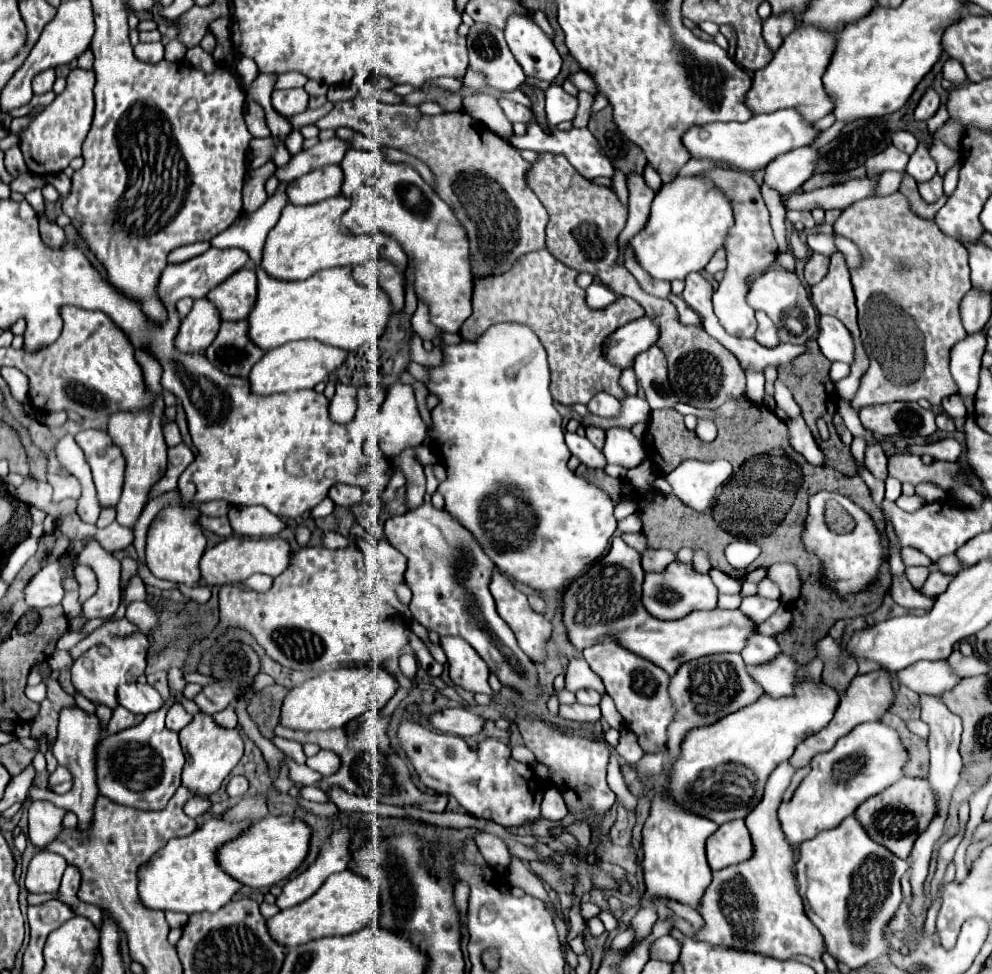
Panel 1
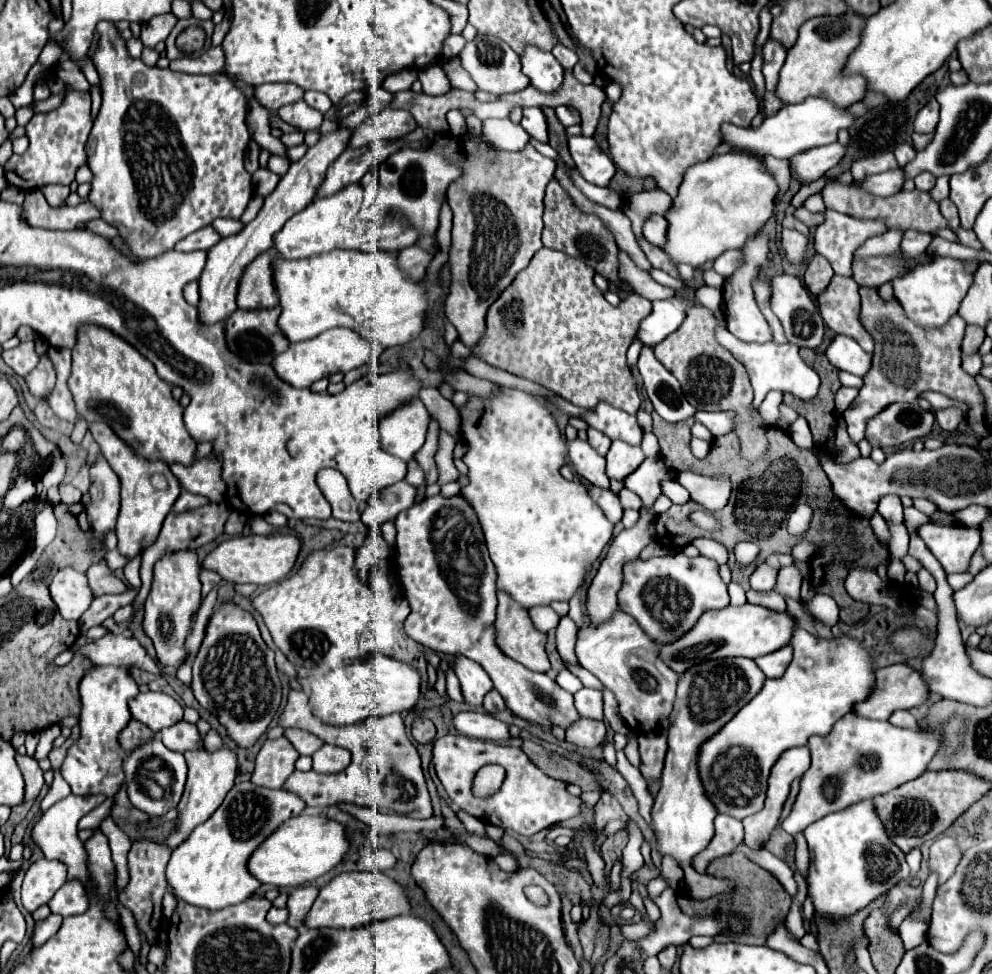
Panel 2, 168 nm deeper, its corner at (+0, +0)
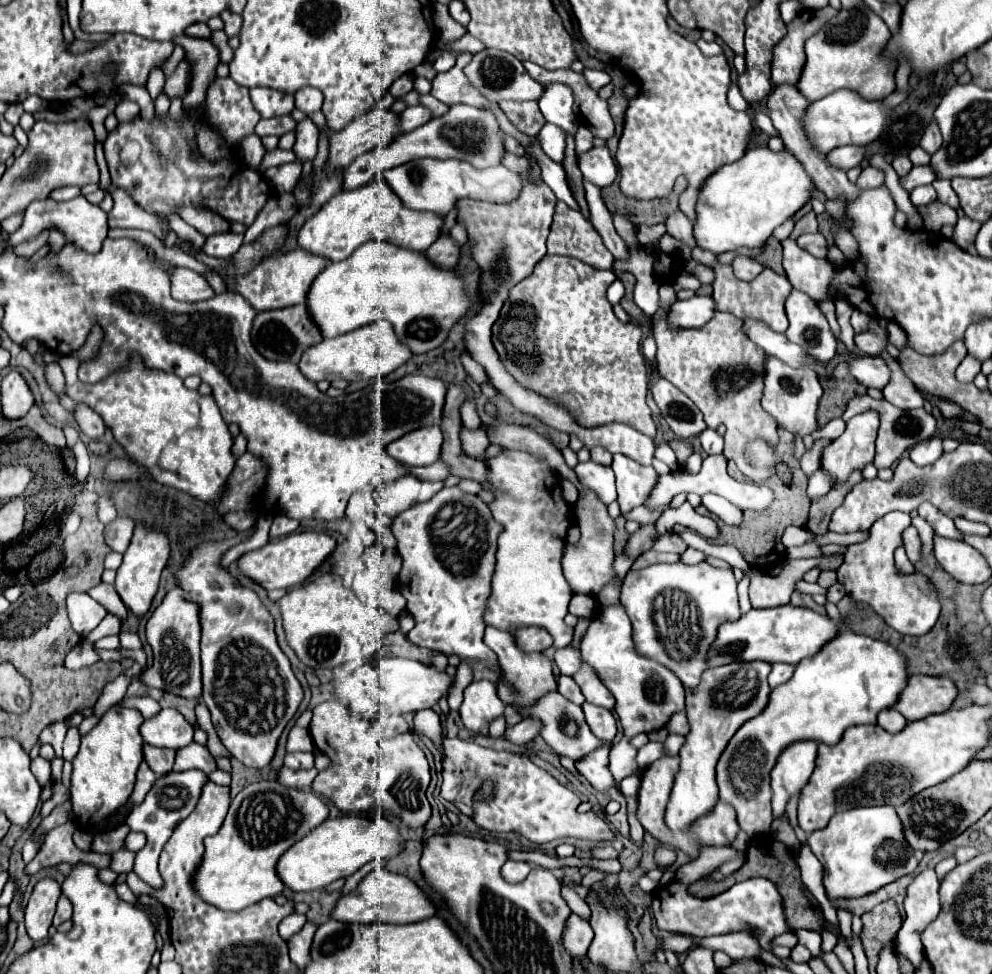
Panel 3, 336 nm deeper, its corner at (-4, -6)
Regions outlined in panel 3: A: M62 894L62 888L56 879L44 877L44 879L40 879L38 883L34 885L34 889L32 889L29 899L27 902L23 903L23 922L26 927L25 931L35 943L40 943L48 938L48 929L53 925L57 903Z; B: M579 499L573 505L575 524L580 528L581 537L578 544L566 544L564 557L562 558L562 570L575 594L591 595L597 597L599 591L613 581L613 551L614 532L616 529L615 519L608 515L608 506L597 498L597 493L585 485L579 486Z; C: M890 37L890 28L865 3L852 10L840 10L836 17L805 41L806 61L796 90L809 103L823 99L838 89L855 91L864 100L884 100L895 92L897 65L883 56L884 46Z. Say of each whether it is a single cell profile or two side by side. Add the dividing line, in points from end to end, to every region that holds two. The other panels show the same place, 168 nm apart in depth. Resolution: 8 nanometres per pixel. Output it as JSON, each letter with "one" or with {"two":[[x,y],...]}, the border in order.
{"A":"one","B":"one","C":"one"}

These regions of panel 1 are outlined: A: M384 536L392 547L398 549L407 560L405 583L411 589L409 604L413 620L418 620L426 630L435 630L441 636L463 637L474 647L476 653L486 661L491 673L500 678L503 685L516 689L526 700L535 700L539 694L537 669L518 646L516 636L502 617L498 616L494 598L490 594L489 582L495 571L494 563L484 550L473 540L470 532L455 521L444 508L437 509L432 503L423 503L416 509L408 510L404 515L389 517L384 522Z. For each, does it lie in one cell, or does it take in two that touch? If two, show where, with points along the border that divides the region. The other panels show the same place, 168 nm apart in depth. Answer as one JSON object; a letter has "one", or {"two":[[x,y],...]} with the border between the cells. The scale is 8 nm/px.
{"A":"one"}

